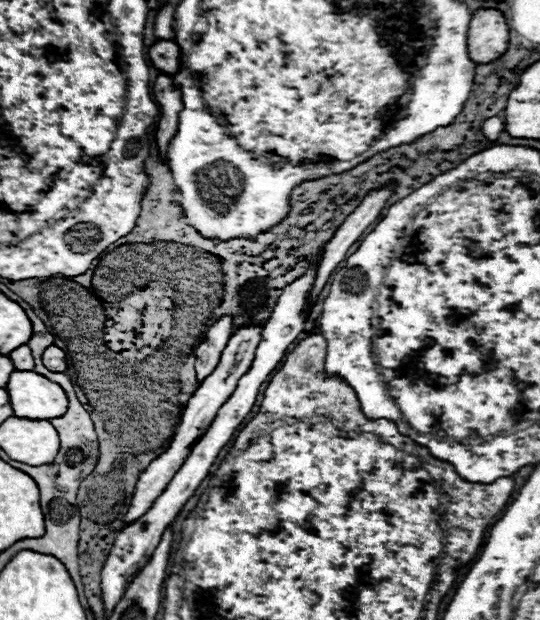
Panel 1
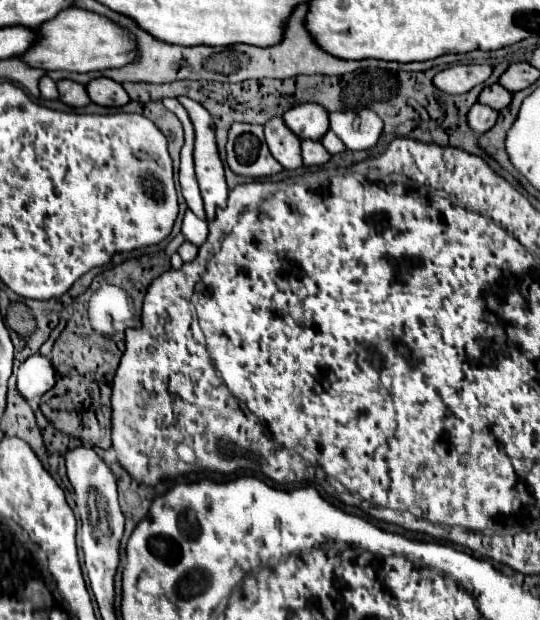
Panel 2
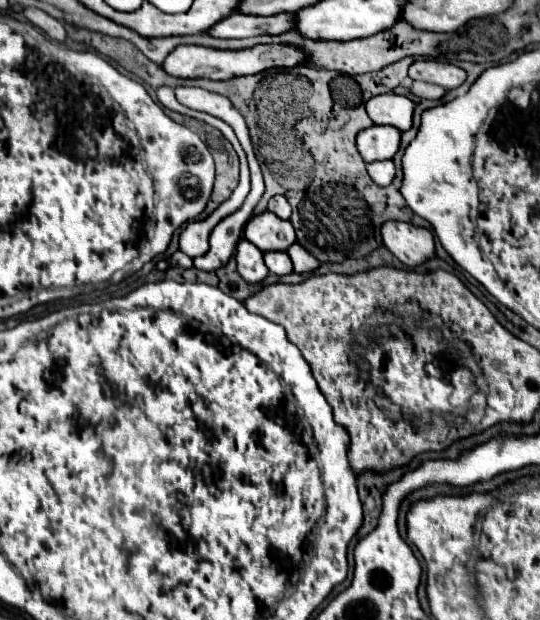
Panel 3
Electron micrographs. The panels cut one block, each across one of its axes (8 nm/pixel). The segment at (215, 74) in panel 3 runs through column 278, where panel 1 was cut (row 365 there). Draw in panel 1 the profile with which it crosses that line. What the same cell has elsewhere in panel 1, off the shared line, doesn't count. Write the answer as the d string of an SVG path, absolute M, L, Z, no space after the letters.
M54 344L44 350L42 362L44 362L44 366L48 366L48 370L56 370L56 372L66 370L66 354L64 354L64 350L60 350Z

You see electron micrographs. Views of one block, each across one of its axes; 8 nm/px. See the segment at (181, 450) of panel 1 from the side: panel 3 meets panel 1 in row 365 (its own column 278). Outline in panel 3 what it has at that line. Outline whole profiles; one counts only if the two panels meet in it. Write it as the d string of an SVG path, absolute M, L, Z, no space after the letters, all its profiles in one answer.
M262 212L254 216L246 224L244 236L262 252L286 252L296 242L290 220L280 220L272 212Z

